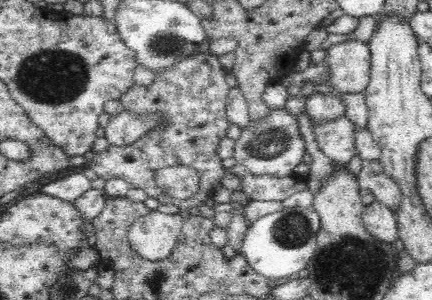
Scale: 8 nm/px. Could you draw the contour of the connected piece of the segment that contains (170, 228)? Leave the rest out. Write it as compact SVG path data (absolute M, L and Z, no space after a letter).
M149 211L136 218L127 229L127 238L131 248L149 261L164 259L177 244L183 216Z

